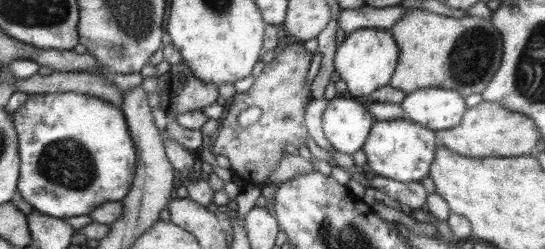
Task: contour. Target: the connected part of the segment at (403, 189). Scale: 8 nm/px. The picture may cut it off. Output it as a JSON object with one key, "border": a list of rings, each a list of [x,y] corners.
{"border":[[[381,175],[373,176],[373,179],[370,180],[372,184],[371,188],[381,190],[381,192],[385,192],[391,198],[407,204],[413,212],[417,209],[423,209],[423,206],[425,206],[428,194],[420,181],[402,183]]]}

